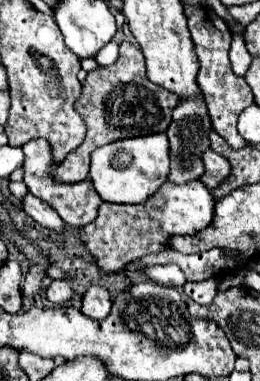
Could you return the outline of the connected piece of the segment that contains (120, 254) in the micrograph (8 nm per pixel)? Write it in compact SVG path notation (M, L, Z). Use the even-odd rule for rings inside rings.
M188 181L182 185L164 183L164 187L160 187L160 191L156 191L156 195L152 195L146 203L140 203L140 205L102 203L98 207L98 217L92 223L88 223L86 227L80 227L78 235L80 235L80 241L84 243L84 247L90 251L90 255L96 259L100 273L102 275L114 275L124 265L132 263L138 257L162 251L170 237L174 237L174 235L196 235L198 231L208 227L208 223L212 221L212 215L214 215L214 203L216 201L214 201L212 193L200 181Z

